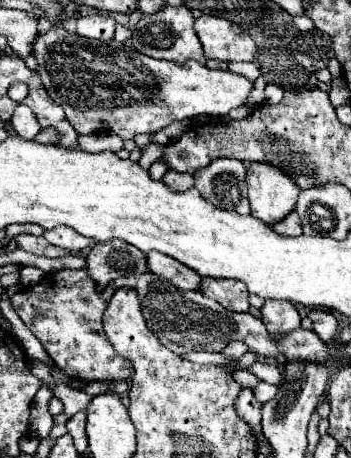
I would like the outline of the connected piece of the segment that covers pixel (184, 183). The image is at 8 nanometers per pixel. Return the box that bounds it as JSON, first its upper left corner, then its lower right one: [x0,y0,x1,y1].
[163,170,193,192]

